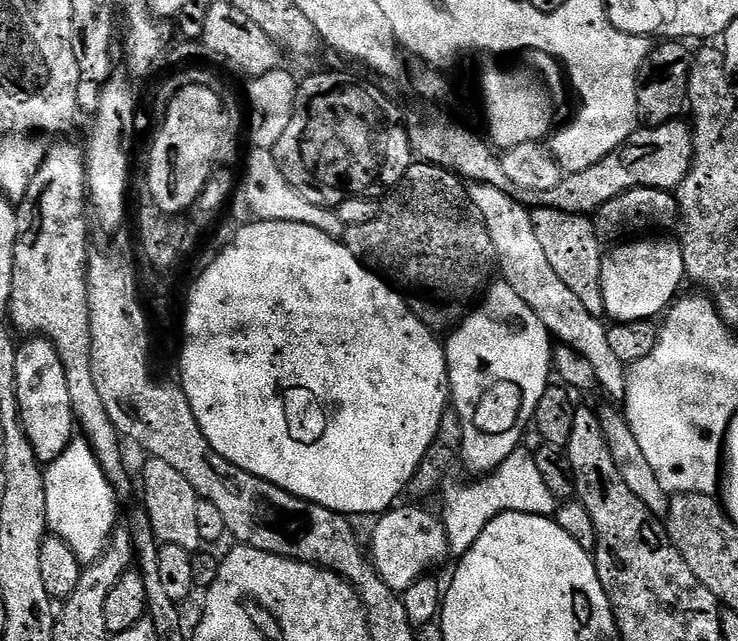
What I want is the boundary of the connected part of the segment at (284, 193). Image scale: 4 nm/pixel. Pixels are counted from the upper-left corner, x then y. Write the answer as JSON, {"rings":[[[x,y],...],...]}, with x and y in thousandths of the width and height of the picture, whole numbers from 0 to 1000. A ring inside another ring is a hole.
{"rings":[[[341,231],[336,243],[336,270],[328,275],[328,293],[331,287],[331,312],[336,317],[340,334],[348,343],[375,343],[377,346],[409,346],[415,353],[425,353],[431,359],[436,359],[436,365],[443,368],[465,370],[467,351],[455,339],[454,329],[449,324],[438,324],[425,315],[420,315],[415,309],[409,309],[409,303],[404,303],[404,296],[398,296],[398,290],[393,290],[393,284],[388,284],[388,278],[382,271],[382,265],[374,257],[373,242],[362,231]]]}

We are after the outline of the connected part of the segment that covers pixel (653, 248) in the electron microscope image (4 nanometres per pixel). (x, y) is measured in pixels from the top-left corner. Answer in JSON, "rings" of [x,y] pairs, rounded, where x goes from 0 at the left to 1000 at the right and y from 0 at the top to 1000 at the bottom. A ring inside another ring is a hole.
{"rings":[[[858,371],[825,385],[814,398],[816,471],[818,493],[827,496],[825,501],[883,499],[917,466],[916,454],[930,437],[924,390],[915,373],[900,373],[905,371]]]}

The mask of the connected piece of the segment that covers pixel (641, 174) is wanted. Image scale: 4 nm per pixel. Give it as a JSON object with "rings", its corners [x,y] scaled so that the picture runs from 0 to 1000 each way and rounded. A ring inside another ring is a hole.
{"rings":[[[917,184],[885,200],[863,198],[862,206],[854,209],[854,215],[848,215],[848,222],[843,222],[843,228],[837,228],[831,237],[821,240],[821,246],[816,246],[816,253],[805,253],[805,259],[799,259],[794,265],[763,276],[764,314],[762,314],[762,323],[764,331],[779,337],[805,334],[821,315],[837,309],[837,303],[848,303],[860,293],[890,293],[898,300],[911,300],[920,293],[938,257],[938,203],[936,192],[927,184]]]}

